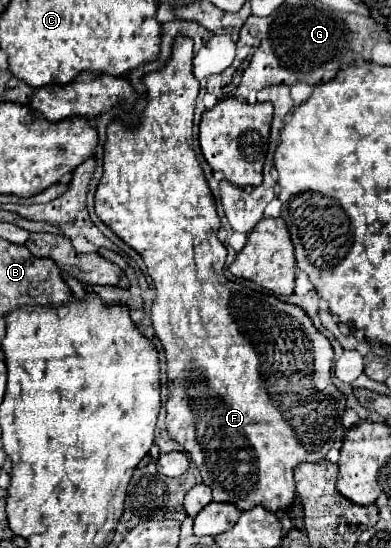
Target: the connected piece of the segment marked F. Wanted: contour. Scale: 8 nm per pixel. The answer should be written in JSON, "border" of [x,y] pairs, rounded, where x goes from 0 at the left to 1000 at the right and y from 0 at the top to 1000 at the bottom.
{"border":[[[465,69],[445,77],[445,95],[435,106],[435,117],[414,124],[409,131],[389,131],[368,142],[368,153],[379,161],[379,190],[363,208],[363,223],[348,237],[322,234],[307,223],[292,223],[276,230],[276,255],[271,255],[271,281],[266,281],[266,321],[246,347],[246,391],[251,398],[307,434],[317,438],[338,456],[348,456],[394,511],[399,522],[399,544],[394,544],[394,613],[419,631],[425,650],[425,682],[430,682],[430,734],[425,734],[425,785],[430,796],[455,807],[471,825],[481,825],[486,839],[512,858],[517,880],[542,891],[542,909],[552,916],[583,916],[598,920],[609,931],[645,931],[650,923],[670,923],[675,931],[711,934],[737,931],[752,920],[757,909],[757,887],[747,872],[747,858],[772,843],[824,843],[839,828],[839,821],[854,814],[859,799],[875,792],[875,755],[885,748],[885,726],[880,719],[849,701],[844,690],[844,668],[854,639],[839,624],[839,617],[813,606],[798,591],[798,584],[783,577],[783,569],[762,558],[716,551],[696,536],[650,533],[639,526],[624,526],[614,518],[598,518],[578,511],[573,504],[573,478],[578,478],[578,453],[552,434],[552,423],[563,416],[563,398],[552,391],[552,369],[532,343],[532,332],[522,325],[522,314],[512,307],[512,296],[501,292],[496,266],[491,266],[491,215],[496,215],[496,193],[506,179],[506,146],[491,135],[491,80],[486,73]]]}

